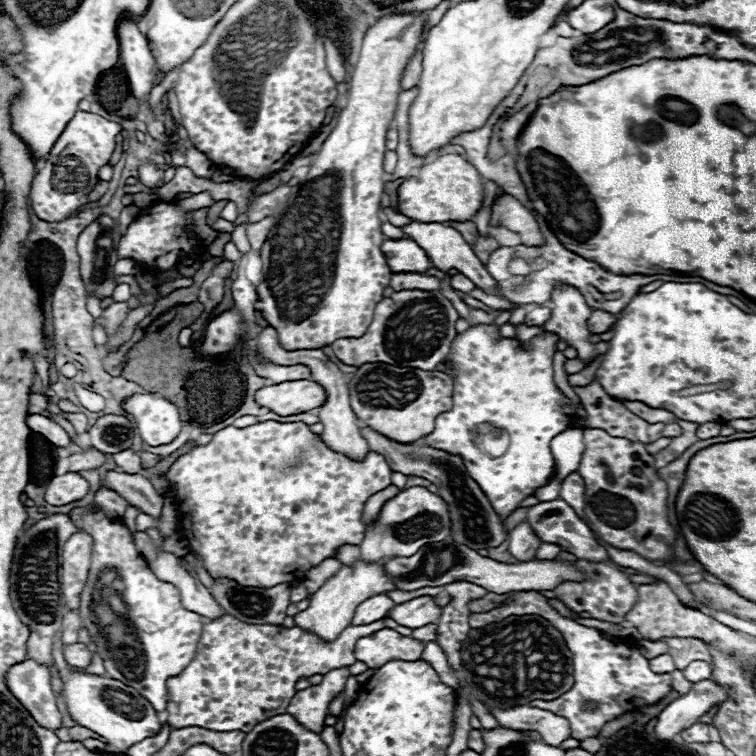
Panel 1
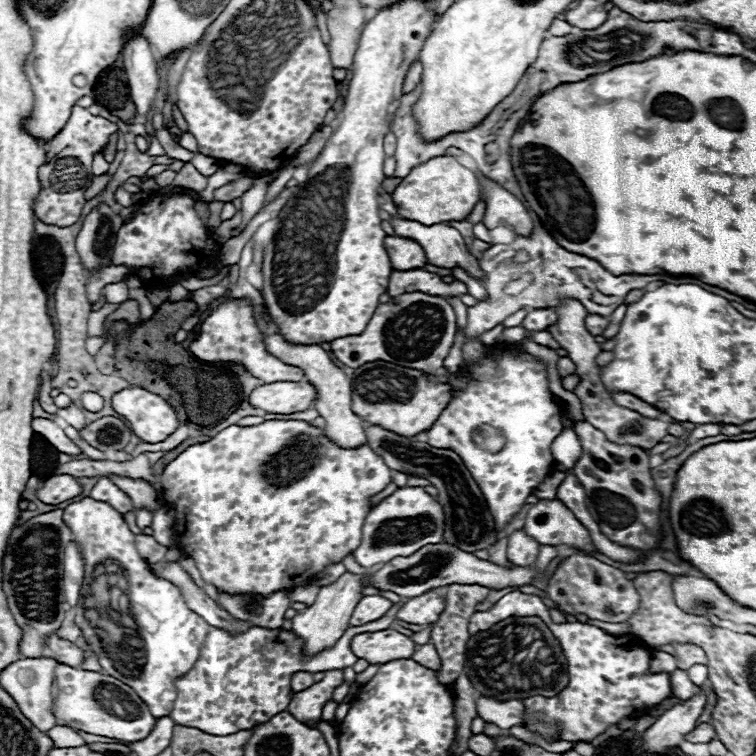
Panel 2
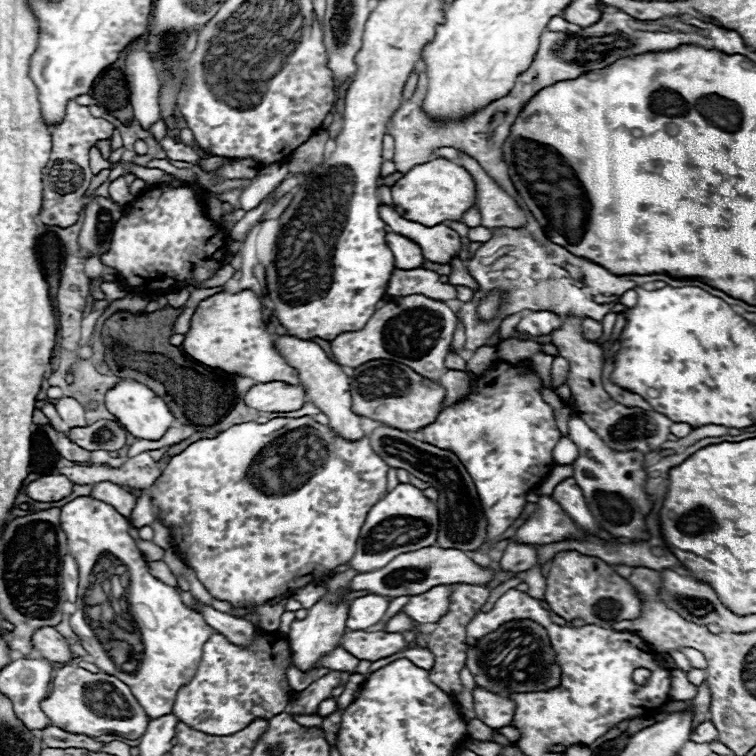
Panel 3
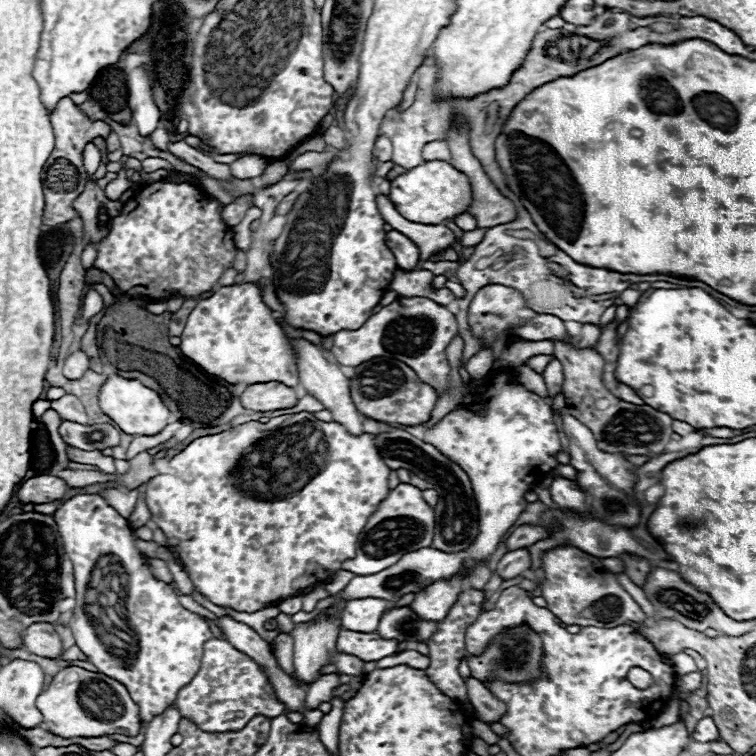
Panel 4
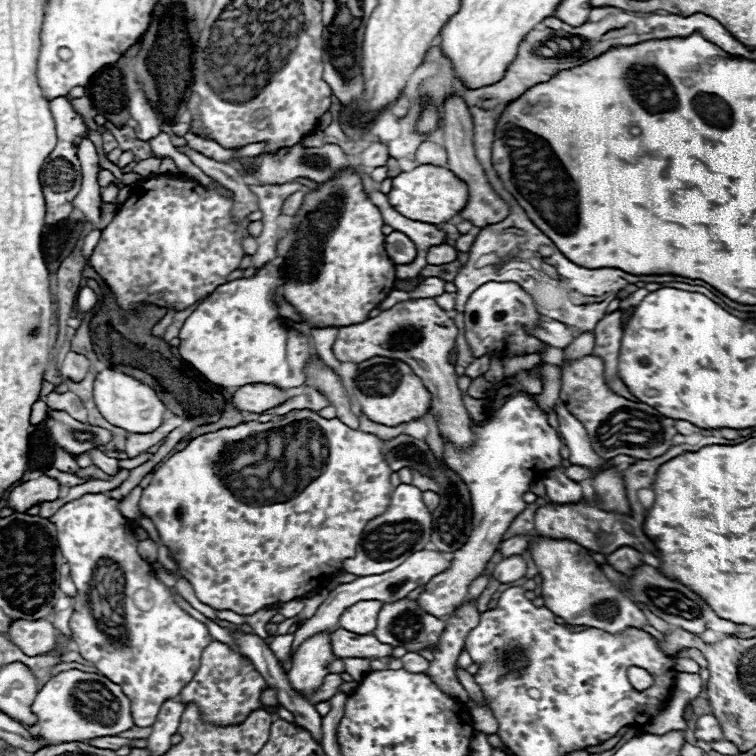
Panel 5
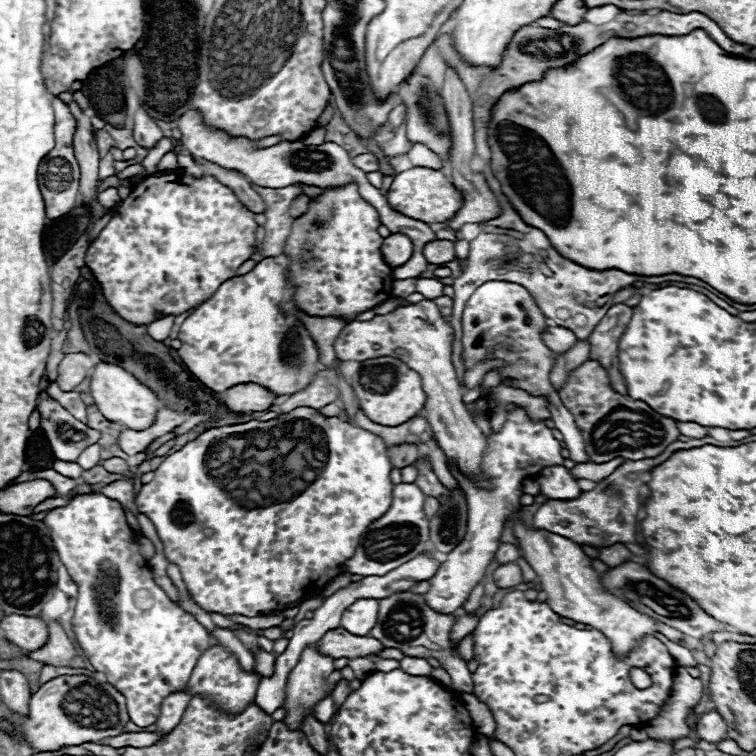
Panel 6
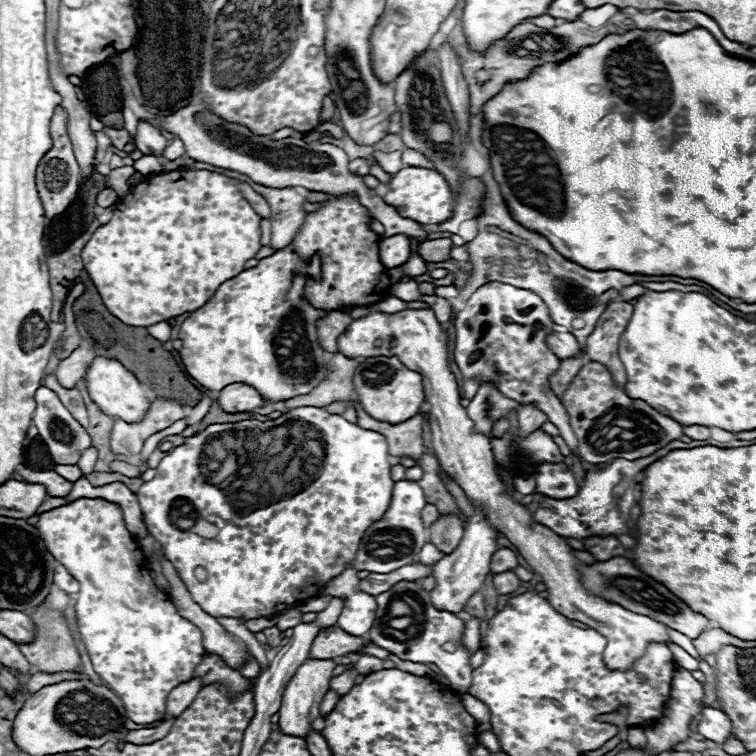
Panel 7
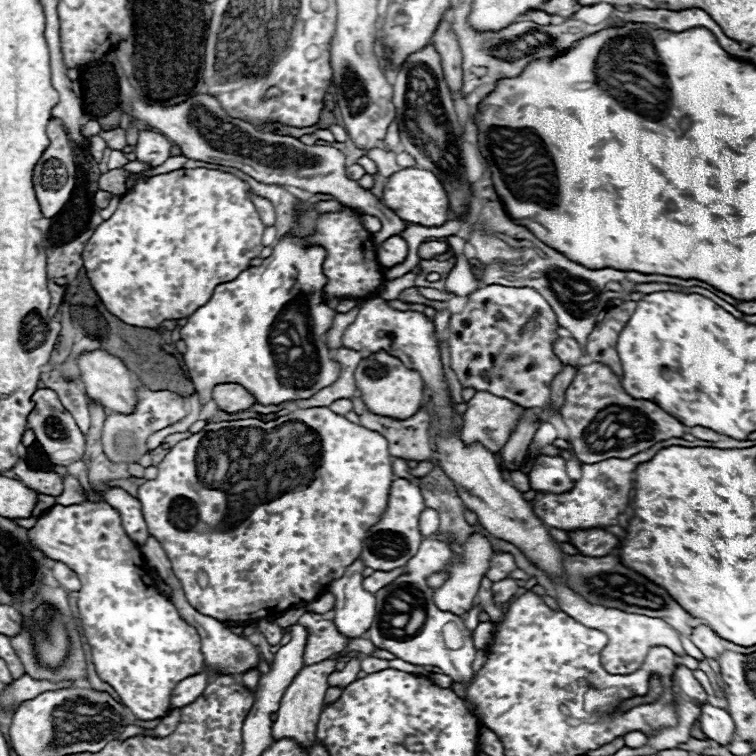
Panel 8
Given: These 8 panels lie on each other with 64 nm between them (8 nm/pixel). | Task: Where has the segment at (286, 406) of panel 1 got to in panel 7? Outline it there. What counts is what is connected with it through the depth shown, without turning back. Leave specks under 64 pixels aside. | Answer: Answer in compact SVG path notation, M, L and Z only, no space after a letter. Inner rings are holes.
M240 382L222 388L216 394L216 400L222 406L222 410L226 410L230 414L234 414L234 412L252 412L254 408L260 408L266 402L256 388L252 388L248 384L240 384Z

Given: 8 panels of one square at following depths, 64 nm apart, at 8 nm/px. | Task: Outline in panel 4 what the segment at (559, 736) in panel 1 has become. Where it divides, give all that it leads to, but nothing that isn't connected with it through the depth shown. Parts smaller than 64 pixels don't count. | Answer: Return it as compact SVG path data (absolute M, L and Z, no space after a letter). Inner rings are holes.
M468 678L466 680L468 686L468 696L470 702L474 706L474 710L478 712L478 716L484 722L500 722L500 718L506 712L506 704L500 702L484 684L480 684L476 678Z

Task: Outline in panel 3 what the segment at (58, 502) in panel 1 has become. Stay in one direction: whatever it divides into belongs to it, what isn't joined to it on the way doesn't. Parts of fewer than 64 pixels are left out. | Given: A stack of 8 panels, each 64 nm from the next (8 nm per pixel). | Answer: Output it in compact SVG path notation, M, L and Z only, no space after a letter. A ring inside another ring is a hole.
M52 474L52 476L42 476L36 482L28 484L26 494L36 502L58 502L70 496L72 488L74 484L66 476Z

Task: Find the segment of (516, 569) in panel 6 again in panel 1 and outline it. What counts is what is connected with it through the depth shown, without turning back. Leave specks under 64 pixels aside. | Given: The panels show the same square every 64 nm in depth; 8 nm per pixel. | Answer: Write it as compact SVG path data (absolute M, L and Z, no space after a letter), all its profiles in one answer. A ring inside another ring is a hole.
M520 522L508 536L508 550L514 558L518 558L520 562L524 560L534 560L536 558L536 550L542 544L542 540L536 536L536 532L532 530L532 526L528 522Z

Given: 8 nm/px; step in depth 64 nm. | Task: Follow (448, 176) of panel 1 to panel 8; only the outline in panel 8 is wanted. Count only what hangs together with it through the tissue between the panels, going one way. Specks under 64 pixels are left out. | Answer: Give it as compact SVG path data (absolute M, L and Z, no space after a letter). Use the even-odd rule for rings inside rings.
M402 168L396 174L392 174L386 182L382 200L402 220L408 220L412 224L440 226L450 218L450 204L448 204L448 194L444 192L444 186L440 184L438 176L434 176L432 172L422 170L422 168Z

